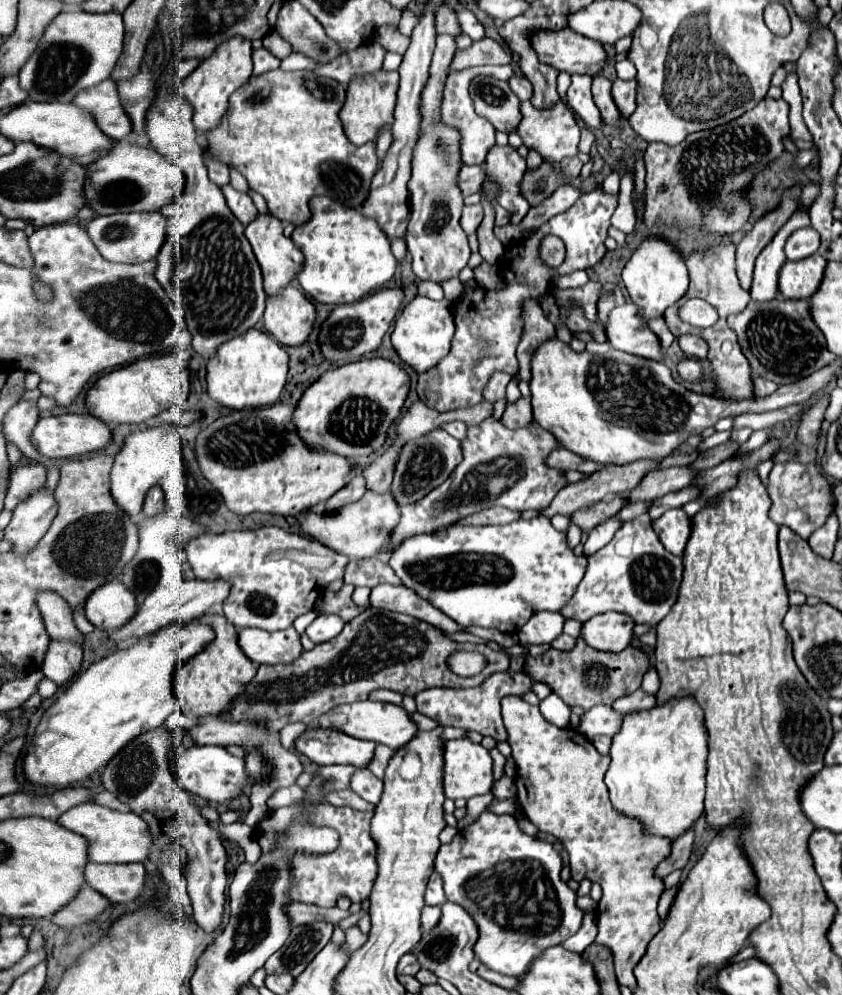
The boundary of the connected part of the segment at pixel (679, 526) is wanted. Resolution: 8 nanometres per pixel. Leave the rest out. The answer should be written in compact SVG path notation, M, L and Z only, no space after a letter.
M673 508L653 520L653 530L657 532L661 544L675 556L683 556L683 548L689 540L689 528L689 516L681 508Z

